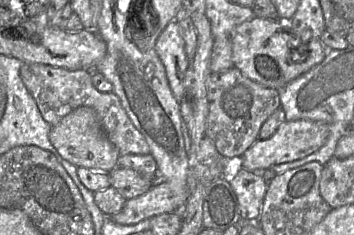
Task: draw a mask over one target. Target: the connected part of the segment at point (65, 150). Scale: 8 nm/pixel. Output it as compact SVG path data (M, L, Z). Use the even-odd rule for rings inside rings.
M81 106L52 127L49 135L50 141L59 154L76 167L84 167L110 173L118 167L120 153L109 140L98 122L98 116L93 108Z

